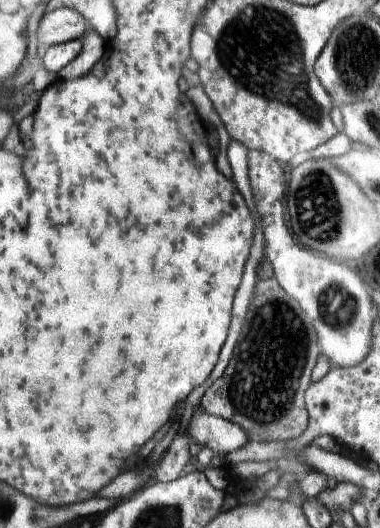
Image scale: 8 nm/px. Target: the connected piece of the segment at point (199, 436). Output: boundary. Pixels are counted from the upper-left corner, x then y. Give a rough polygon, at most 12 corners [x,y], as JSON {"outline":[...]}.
{"outline":[[204,409],[193,413],[192,441],[225,455],[243,448],[238,424]]}

